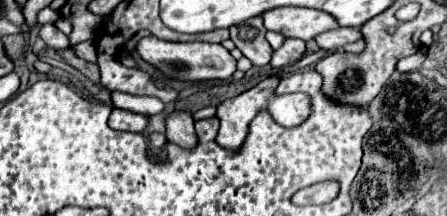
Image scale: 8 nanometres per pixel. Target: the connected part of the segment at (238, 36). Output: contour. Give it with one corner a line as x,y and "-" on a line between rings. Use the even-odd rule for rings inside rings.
262,17
248,19
236,27
230,27
230,39
248,57
254,65
268,65
272,57
272,47
266,41
266,29
262,25

